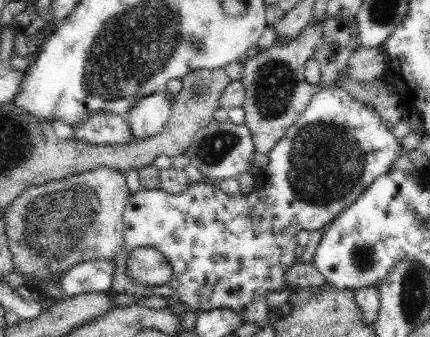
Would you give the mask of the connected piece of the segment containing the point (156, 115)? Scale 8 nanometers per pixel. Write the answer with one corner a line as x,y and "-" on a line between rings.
167,91
150,93
141,98
126,116
132,140
150,138
162,132
171,110
172,99

